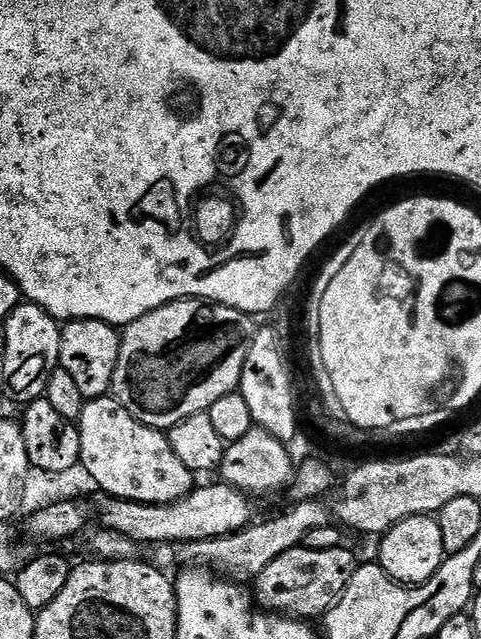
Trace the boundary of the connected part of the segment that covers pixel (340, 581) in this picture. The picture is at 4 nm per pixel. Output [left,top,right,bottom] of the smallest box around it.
[253,545,360,621]

